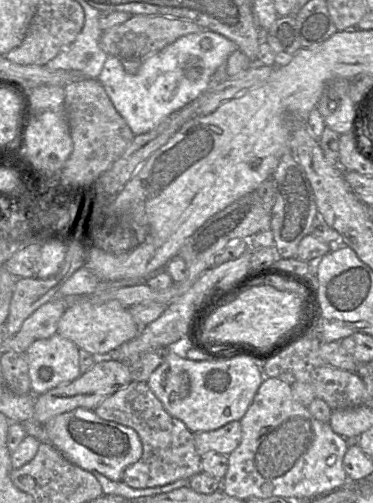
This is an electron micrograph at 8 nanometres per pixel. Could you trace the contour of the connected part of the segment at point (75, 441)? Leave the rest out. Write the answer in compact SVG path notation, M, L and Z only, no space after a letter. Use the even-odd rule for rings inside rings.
M78 408L59 414L43 425L47 442L52 444L74 465L97 471L112 481L122 481L125 469L142 456L142 442L138 433L122 424L97 416L94 410Z

